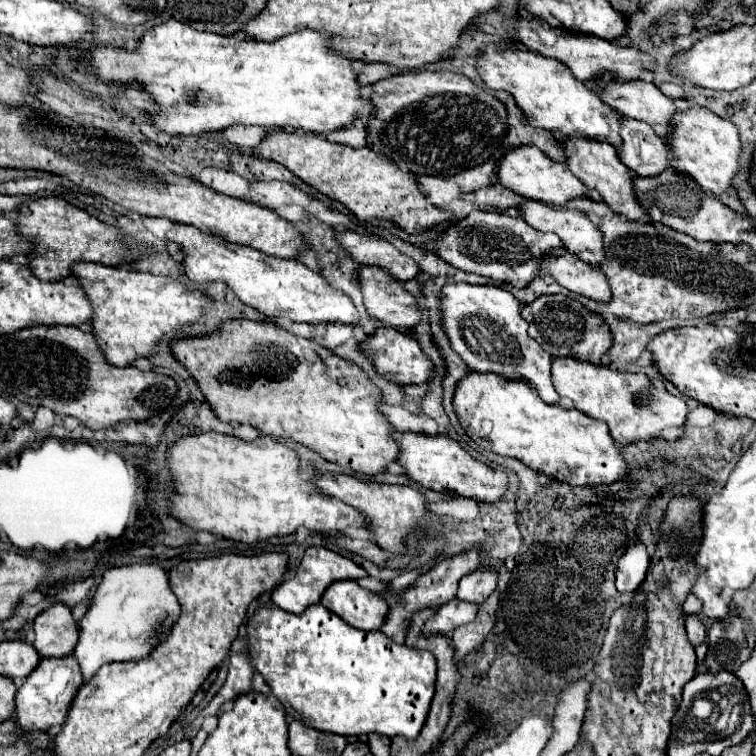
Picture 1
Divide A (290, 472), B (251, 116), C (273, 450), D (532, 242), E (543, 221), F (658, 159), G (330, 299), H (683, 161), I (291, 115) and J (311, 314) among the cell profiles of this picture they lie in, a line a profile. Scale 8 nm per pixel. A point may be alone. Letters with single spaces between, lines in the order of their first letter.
A C
B I
D
E
F
G J
H

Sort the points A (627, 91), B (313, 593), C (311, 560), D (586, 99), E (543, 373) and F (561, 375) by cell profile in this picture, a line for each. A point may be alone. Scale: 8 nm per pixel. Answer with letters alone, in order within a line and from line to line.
A
B C
D
E
F

